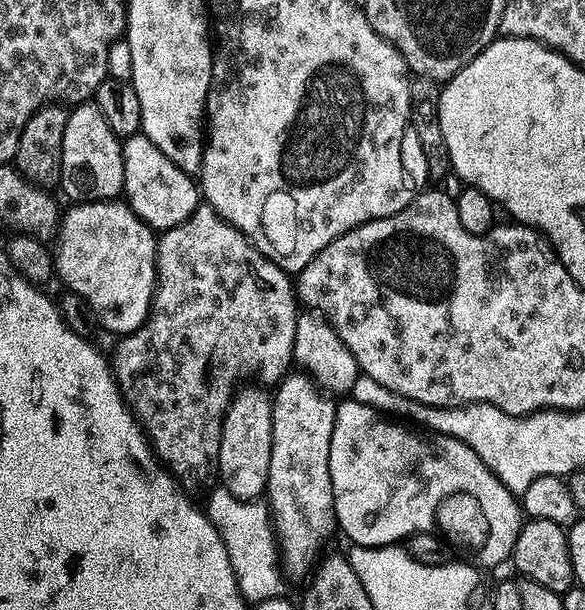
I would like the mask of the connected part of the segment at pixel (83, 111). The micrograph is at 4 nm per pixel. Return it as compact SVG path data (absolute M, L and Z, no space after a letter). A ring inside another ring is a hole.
M94 101L80 102L67 115L65 136L61 148L61 172L59 173L58 189L63 189L62 197L76 202L110 202L123 194L125 180L125 164L123 163L123 143L109 128L105 116L101 116L101 108L95 106Z

